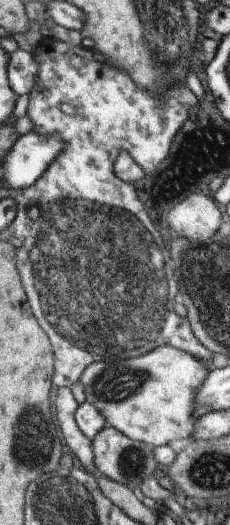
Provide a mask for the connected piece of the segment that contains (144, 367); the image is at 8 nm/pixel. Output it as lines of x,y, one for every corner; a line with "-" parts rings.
160,345
142,356
129,357
126,360
94,361
86,367
78,381
84,384
85,400
100,411
108,426
116,428
132,440
148,443
152,447
175,443
179,446
179,443
188,442
193,436
198,420
194,416
197,405
195,394
213,368
212,364
203,365
200,359
181,348

